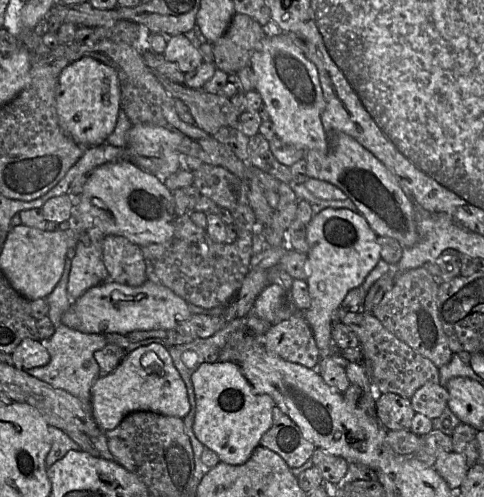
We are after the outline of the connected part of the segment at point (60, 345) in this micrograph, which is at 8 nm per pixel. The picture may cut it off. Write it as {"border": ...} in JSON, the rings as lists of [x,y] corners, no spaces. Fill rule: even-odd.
{"border":[[[63,325],[63,327],[55,326],[55,332],[53,336],[47,341],[40,342],[43,343],[48,350],[50,354],[50,361],[45,366],[32,368],[26,372],[31,376],[52,385],[55,388],[63,389],[69,392],[70,394],[79,398],[84,404],[91,405],[91,388],[95,380],[100,376],[100,368],[94,358],[94,352],[102,349],[108,344],[106,336],[104,334],[83,333]]]}

